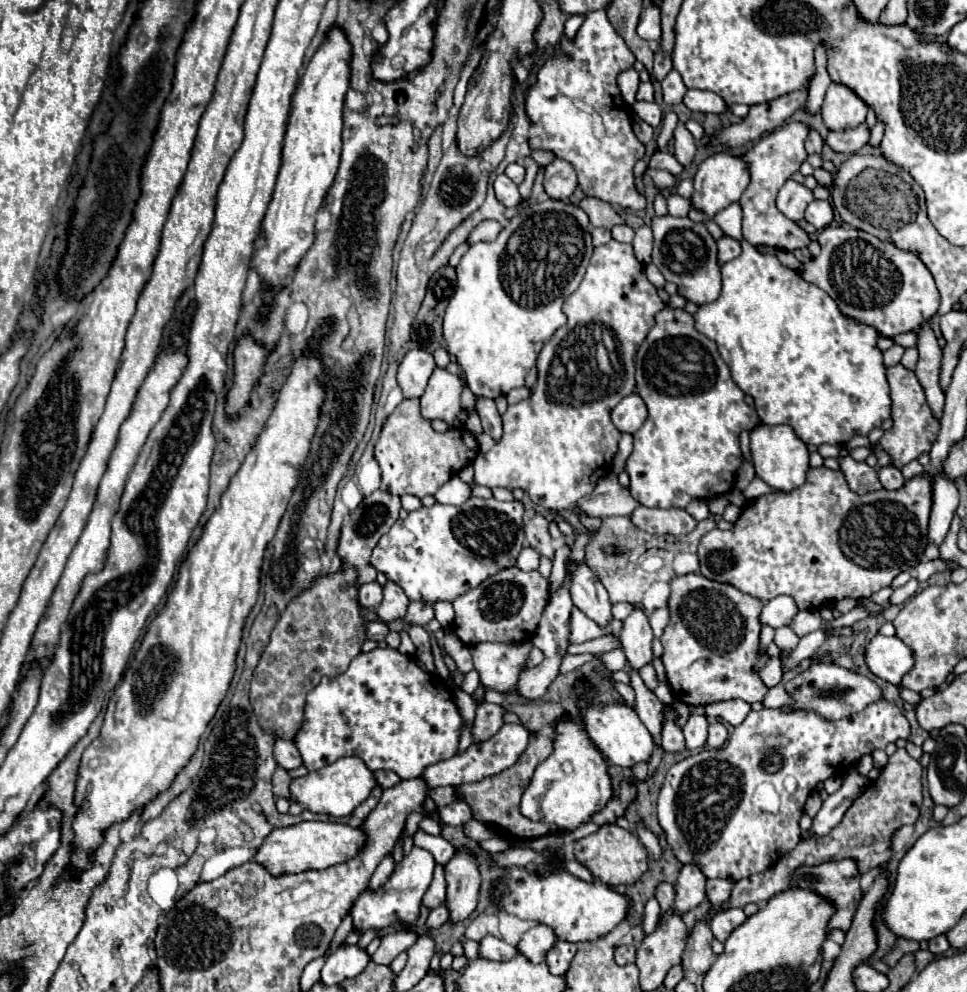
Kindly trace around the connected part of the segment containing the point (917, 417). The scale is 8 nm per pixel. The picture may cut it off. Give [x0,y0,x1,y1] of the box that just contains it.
[880,364,940,468]

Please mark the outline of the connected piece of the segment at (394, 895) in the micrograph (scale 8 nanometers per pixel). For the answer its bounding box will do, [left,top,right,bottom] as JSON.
[350,846,436,932]

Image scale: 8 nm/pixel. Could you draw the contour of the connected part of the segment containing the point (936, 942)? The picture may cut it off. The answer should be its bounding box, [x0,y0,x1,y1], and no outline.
[928,934,950,956]

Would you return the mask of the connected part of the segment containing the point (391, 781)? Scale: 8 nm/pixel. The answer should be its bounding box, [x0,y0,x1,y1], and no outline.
[376,770,402,788]

